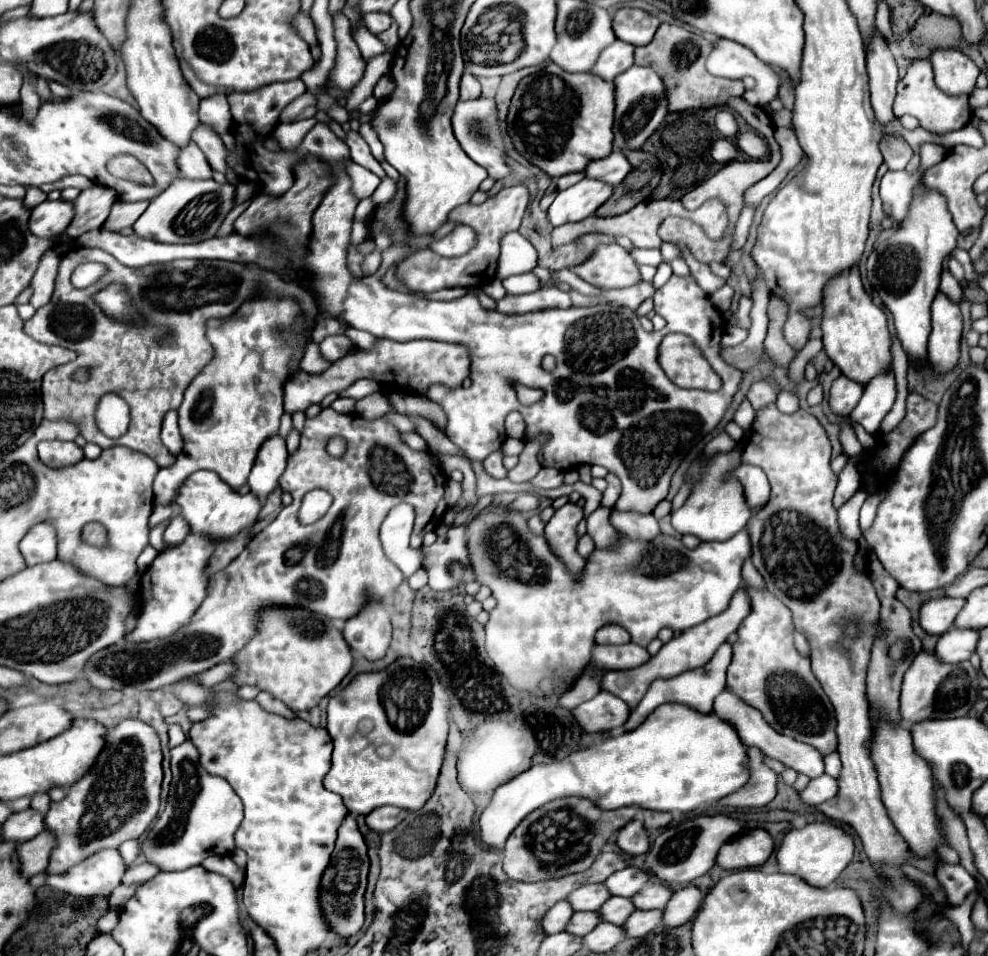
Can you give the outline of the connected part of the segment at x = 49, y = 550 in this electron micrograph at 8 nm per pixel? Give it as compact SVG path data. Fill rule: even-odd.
M40 523L32 527L26 537L20 541L20 551L28 565L48 563L56 559L56 535L54 527L48 523Z

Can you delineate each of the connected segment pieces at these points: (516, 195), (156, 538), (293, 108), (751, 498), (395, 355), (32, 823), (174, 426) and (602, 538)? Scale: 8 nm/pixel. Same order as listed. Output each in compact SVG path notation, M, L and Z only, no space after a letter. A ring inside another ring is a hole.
M518 185L518 187L500 189L496 195L488 197L480 205L464 203L464 205L452 209L448 215L448 221L474 227L478 233L476 247L470 253L456 257L456 259L440 257L436 253L424 253L424 261L420 261L420 269L424 269L424 277L434 277L434 273L436 273L436 279L424 279L422 285L408 285L408 289L434 293L434 291L448 289L448 287L484 287L486 283L494 281L496 279L496 267L498 267L498 255L500 255L500 241L506 233L516 231L520 227L526 205L528 205L528 189Z
M162 523L162 525L158 525L158 527L154 527L154 529L150 531L150 545L152 545L156 551L164 551L164 549L166 549L164 537L162 537L164 527L166 527L166 523Z
M304 93L290 101L282 113L280 113L280 123L292 123L298 119L310 119L316 113L316 97L312 93Z
M744 465L744 467L738 467L734 473L740 479L740 483L744 485L744 495L746 495L746 501L750 507L764 505L768 501L770 483L768 483L766 475L762 473L762 467Z
M378 339L372 349L354 349L342 359L334 361L324 373L310 375L306 371L296 373L286 381L284 387L284 409L292 415L294 411L306 411L308 405L320 403L328 393L340 393L346 387L350 387L356 379L372 379L378 383L392 383L398 373L402 373L400 387L404 391L416 393L426 397L426 391L430 385L440 383L450 389L456 389L462 385L462 381L468 377L468 351L462 345L442 343L442 341L410 341L410 343L396 343L390 339Z
M26 809L22 813L12 813L2 823L2 841L22 843L32 839L44 829L44 817L38 815L34 809Z
M168 411L168 415L164 417L162 423L162 443L168 447L168 451L172 455L178 455L182 451L182 437L178 431L178 415L176 411Z
M600 505L596 511L586 515L584 519L586 519L588 535L592 537L596 549L608 549L618 543L618 537L622 533L618 533L618 529L610 523L610 509L608 507Z

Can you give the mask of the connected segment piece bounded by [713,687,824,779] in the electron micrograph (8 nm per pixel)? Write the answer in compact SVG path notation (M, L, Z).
M728 687L716 697L716 701L714 701L713 704L713 711L722 721L728 721L728 723L736 729L738 737L742 739L742 743L744 743L746 747L756 745L756 747L758 747L762 753L766 753L768 757L778 759L780 763L792 767L792 769L798 771L798 773L808 775L810 779L820 777L820 775L824 773L822 755L820 755L814 747L810 747L810 745L806 745L806 743L798 743L796 739L790 739L790 737L786 737L786 735L778 735L778 733L766 723L766 719L762 717L762 713L760 713L758 709L750 707L748 703L744 703L744 701L742 701L734 691L730 691Z

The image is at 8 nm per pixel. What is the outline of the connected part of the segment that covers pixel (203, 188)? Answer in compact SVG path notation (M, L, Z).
M174 179L164 193L150 201L148 209L134 223L134 231L158 243L200 243L216 237L222 221L236 205L236 189L230 183L216 183L214 179Z

